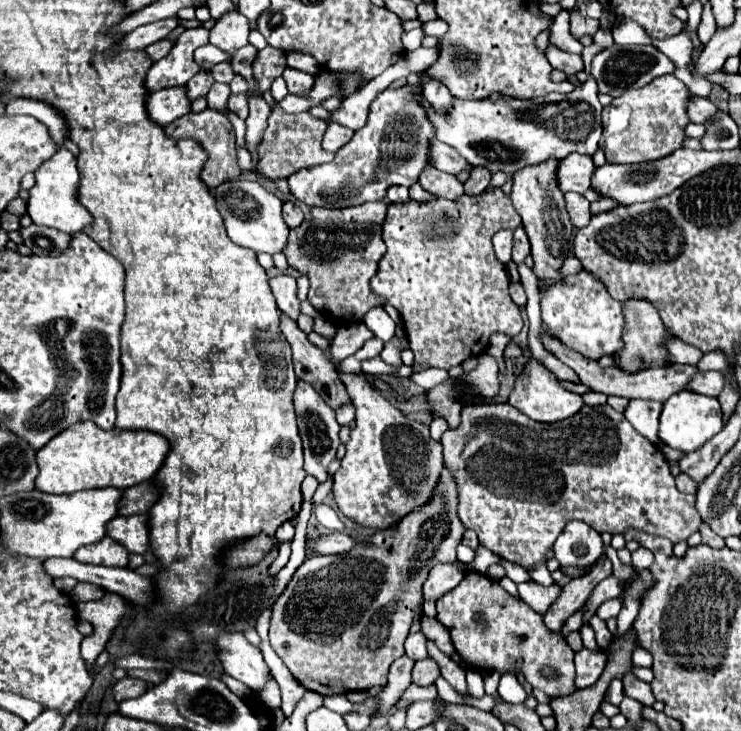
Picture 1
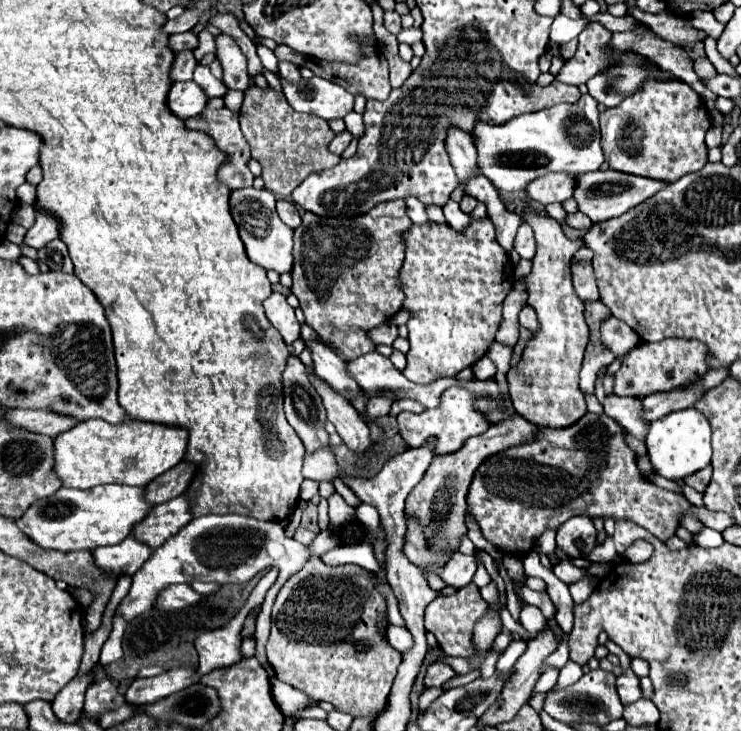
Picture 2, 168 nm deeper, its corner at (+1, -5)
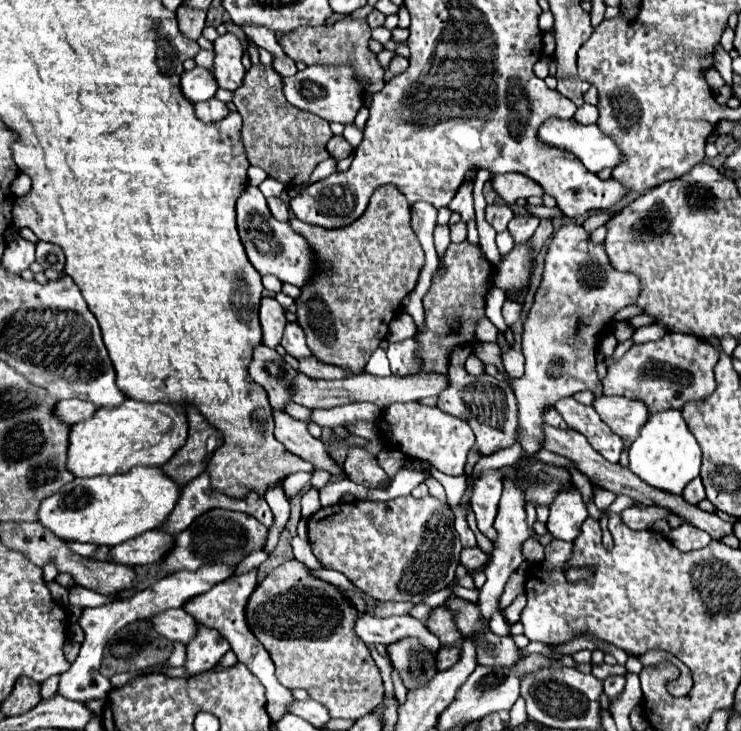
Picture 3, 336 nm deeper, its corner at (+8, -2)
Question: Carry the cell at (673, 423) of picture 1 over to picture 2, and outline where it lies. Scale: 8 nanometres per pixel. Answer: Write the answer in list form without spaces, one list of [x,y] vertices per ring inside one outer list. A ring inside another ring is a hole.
[[[693,407],[669,413],[651,423],[645,437],[647,455],[657,475],[669,481],[683,481],[685,477],[701,471],[711,461],[711,427],[709,421]]]

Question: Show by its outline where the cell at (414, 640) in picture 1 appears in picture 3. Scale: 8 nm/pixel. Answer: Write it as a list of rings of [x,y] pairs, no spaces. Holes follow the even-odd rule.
[[[362,616],[356,622],[356,634],[362,638],[362,642],[370,644],[394,644],[394,640],[402,640],[402,636],[414,636],[421,644],[431,652],[437,652],[440,642],[436,636],[414,616],[390,616],[390,618],[372,618]]]

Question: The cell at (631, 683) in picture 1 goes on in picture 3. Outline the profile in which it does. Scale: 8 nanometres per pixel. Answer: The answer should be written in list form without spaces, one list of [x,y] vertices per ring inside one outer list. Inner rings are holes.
[[[608,676],[604,680],[604,694],[610,698],[610,700],[616,700],[620,698],[622,690],[624,690],[624,676]]]

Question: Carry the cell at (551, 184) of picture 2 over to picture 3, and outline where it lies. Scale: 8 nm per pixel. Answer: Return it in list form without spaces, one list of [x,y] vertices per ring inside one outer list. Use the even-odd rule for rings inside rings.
[[[508,172],[508,174],[496,174],[492,178],[494,190],[504,198],[506,204],[514,204],[518,198],[530,198],[530,196],[544,196],[542,188],[534,184],[528,176],[522,176],[518,172]]]

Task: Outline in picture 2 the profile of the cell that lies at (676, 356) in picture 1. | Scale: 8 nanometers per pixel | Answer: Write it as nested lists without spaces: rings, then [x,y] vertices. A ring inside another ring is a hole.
[[[663,339],[659,343],[641,343],[633,349],[621,369],[615,373],[613,393],[619,397],[645,397],[657,391],[673,391],[689,383],[697,383],[707,371],[709,349],[697,339]]]

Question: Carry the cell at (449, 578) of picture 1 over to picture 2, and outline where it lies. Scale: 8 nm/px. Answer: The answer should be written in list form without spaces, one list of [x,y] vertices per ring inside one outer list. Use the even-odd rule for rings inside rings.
[[[457,551],[457,555],[453,555],[451,561],[445,565],[441,579],[453,587],[465,587],[467,583],[471,583],[475,571],[477,571],[477,557],[475,555],[463,555]]]

